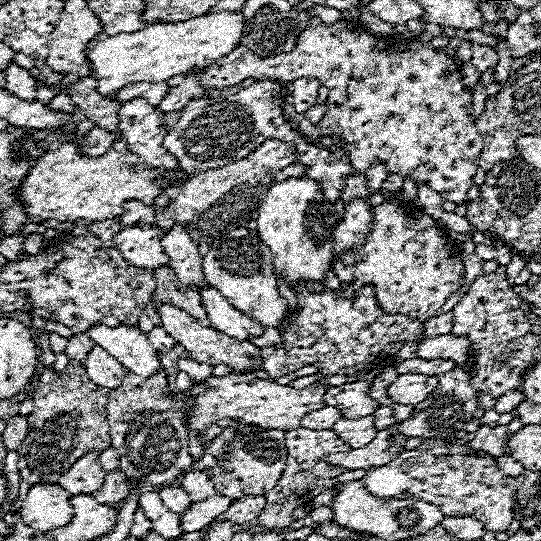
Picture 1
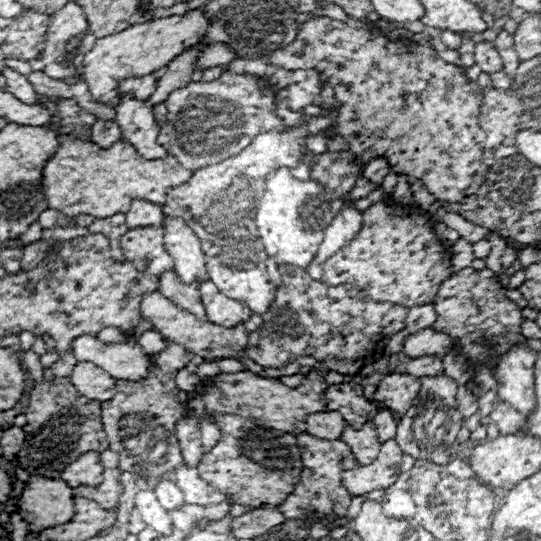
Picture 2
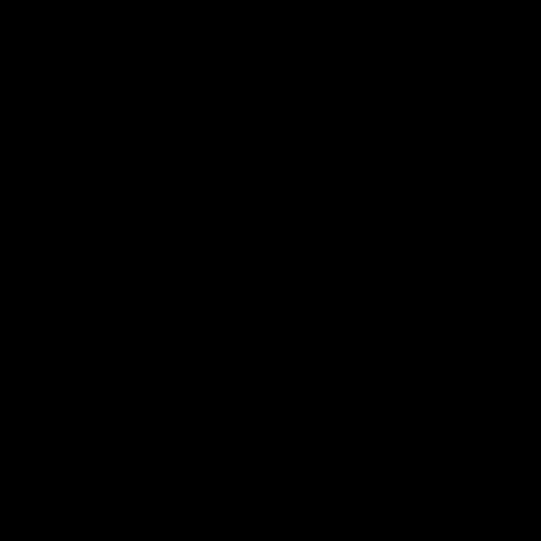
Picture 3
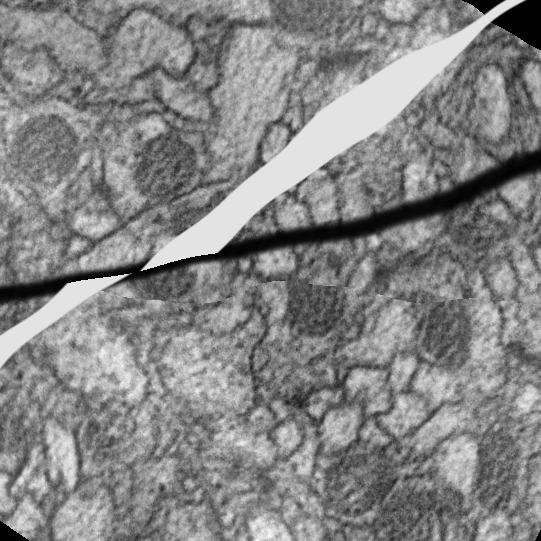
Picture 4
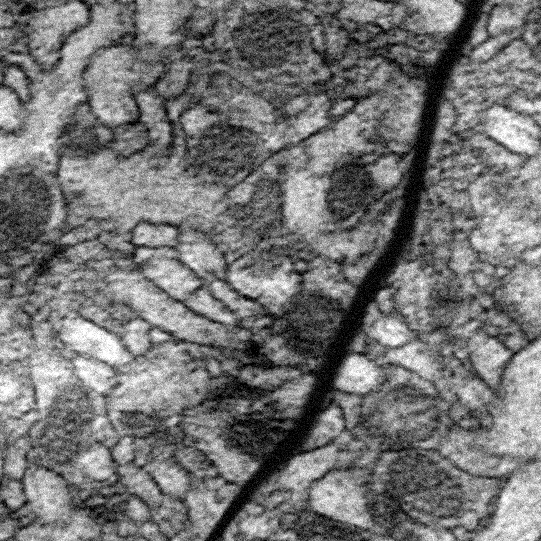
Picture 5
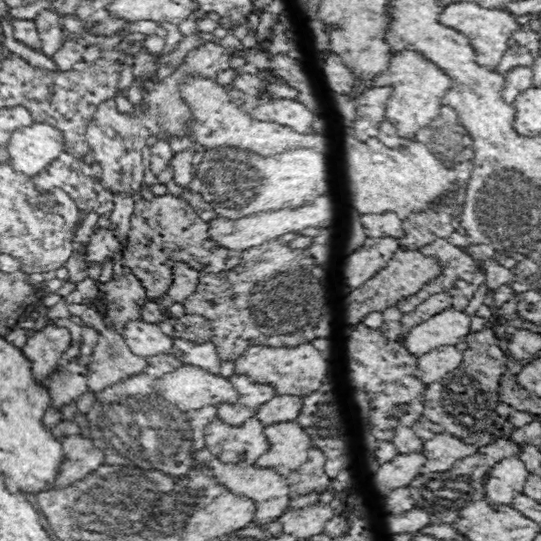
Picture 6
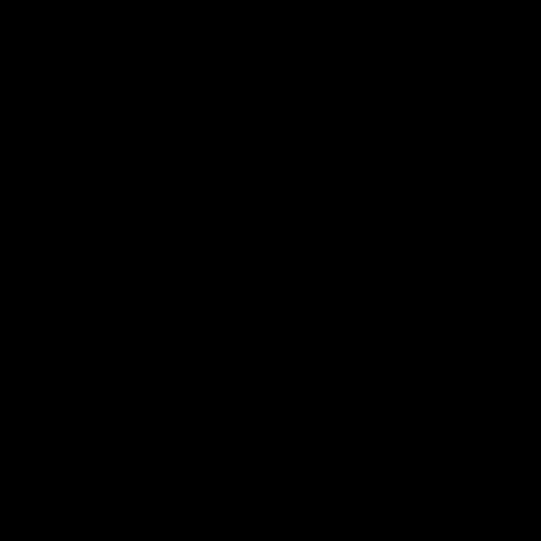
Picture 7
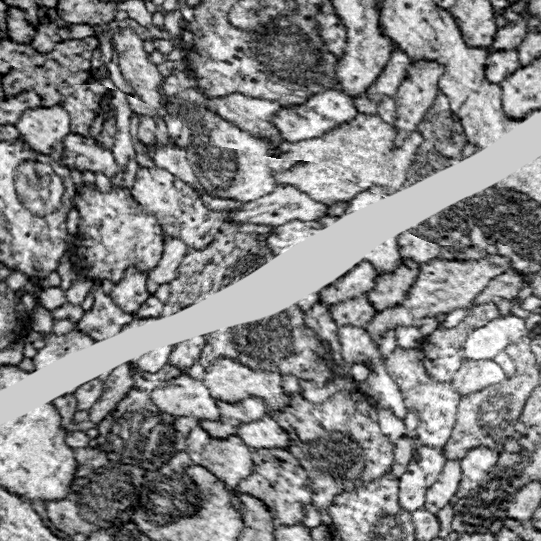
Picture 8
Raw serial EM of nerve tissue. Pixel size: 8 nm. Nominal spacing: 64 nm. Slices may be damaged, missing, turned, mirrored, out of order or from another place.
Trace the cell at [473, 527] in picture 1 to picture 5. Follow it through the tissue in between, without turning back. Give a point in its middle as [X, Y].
[417, 540]

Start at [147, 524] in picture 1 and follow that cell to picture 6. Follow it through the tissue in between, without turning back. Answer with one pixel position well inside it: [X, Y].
[399, 503]

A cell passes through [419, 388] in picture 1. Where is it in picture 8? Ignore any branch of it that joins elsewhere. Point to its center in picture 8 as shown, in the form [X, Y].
[183, 397]

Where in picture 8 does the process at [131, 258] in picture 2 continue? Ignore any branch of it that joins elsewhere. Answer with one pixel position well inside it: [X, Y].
[391, 289]

